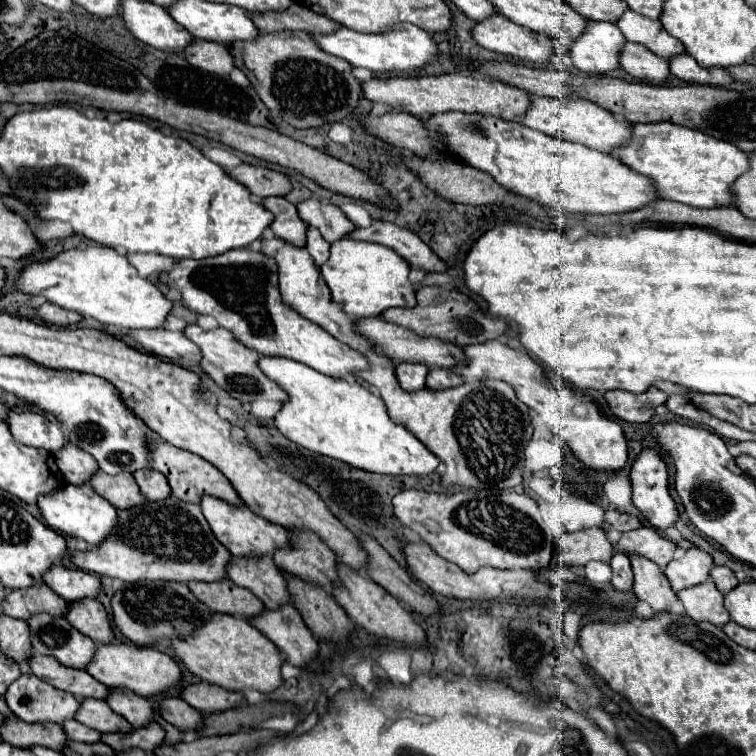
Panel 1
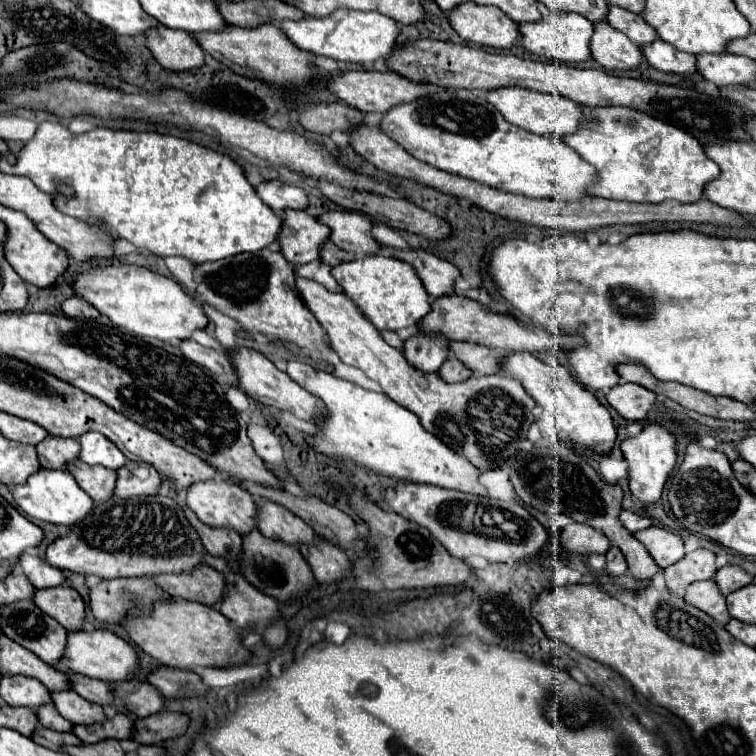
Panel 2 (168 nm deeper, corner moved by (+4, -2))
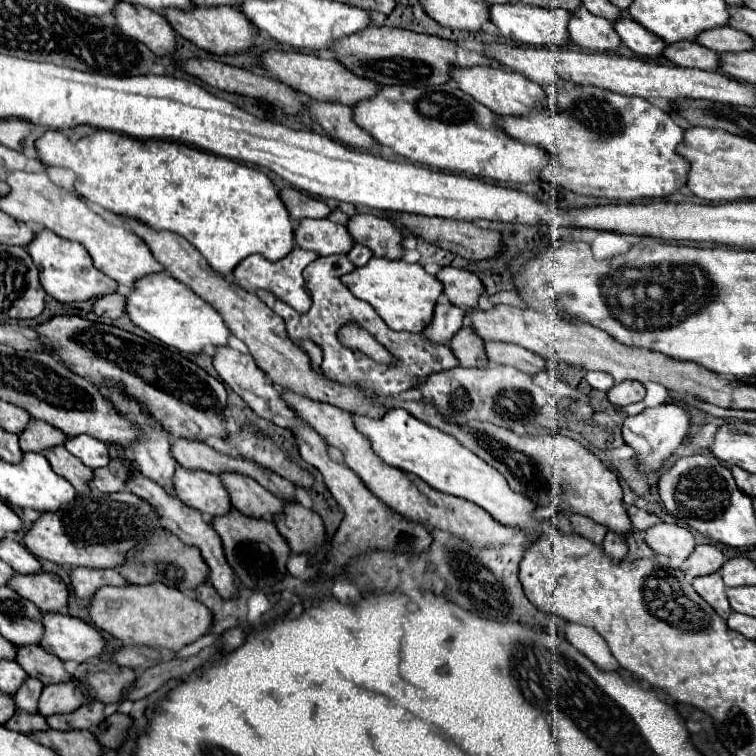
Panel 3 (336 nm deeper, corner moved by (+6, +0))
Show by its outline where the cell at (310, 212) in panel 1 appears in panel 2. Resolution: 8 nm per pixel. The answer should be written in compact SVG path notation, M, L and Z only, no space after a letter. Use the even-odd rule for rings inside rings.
M328 211L318 221L332 229L330 241L340 249L354 253L356 257L368 257L380 253L380 243L372 235L372 219L352 211Z

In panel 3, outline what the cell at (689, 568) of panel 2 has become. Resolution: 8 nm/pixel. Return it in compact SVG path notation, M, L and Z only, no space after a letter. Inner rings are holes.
M696 545L692 555L682 563L680 571L688 577L702 577L712 575L724 565L724 555L714 545Z

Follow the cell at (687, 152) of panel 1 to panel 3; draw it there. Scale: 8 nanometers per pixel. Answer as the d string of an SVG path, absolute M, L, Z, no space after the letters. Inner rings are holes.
M556 81L548 91L548 109L544 109L540 117L526 117L524 121L520 121L520 117L498 117L498 127L510 137L516 137L524 143L536 143L550 151L552 163L542 173L544 181L556 183L580 195L630 203L650 197L668 197L680 187L684 187L688 181L690 163L676 151L684 137L682 127L676 125L668 113L664 113L662 109L658 109L642 97L620 95L594 85Z

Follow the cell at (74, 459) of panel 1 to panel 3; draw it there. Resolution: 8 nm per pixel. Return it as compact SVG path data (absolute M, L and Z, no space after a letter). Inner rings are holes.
M44 421L28 423L28 429L20 433L20 449L24 453L42 453L44 449L52 449L64 443L66 443L66 435Z

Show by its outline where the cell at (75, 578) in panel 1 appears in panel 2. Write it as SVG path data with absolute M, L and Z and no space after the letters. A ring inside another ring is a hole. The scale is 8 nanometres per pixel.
M22 553L22 559L18 559L22 573L30 579L30 583L36 589L46 589L46 587L56 587L64 583L64 575L60 569L48 565L46 561L30 555L30 553Z

